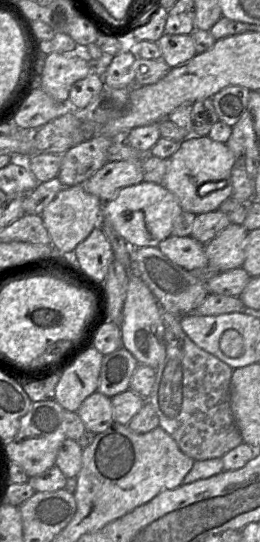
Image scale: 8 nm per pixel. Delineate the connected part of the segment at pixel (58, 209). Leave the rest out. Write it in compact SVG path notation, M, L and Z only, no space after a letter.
M82 185L64 187L44 208L41 218L51 238L51 244L64 255L72 255L79 243L85 240L93 229L100 226L103 202L84 190Z

